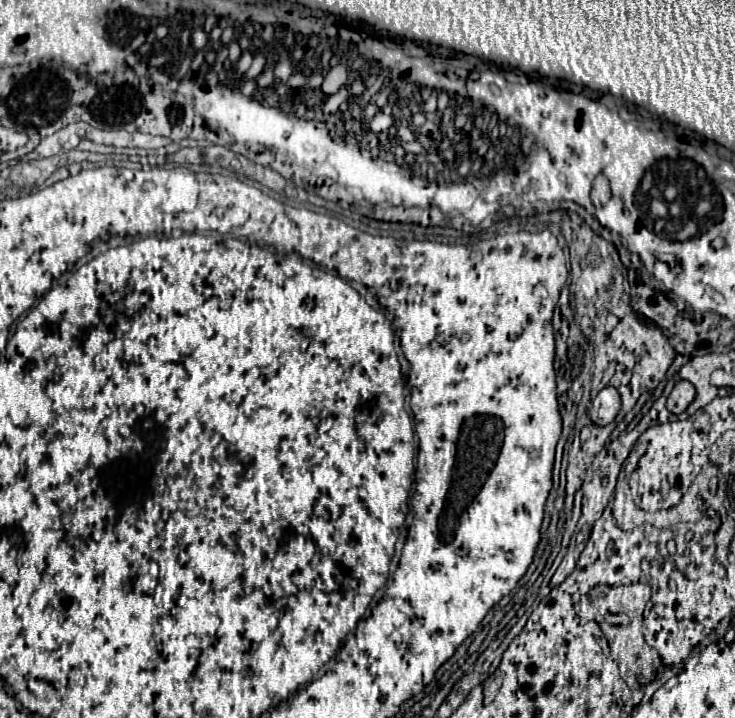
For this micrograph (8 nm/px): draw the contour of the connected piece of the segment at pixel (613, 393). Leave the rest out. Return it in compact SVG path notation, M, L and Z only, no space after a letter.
M603 388L597 398L593 400L593 408L591 408L591 420L597 426L607 426L615 420L617 412L621 408L621 398L619 392L615 388Z

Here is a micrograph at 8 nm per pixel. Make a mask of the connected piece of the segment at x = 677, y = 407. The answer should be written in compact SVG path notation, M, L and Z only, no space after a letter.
M681 380L671 390L671 394L667 398L667 408L673 414L681 414L681 412L687 410L687 406L693 402L693 398L695 398L695 386L687 380Z

